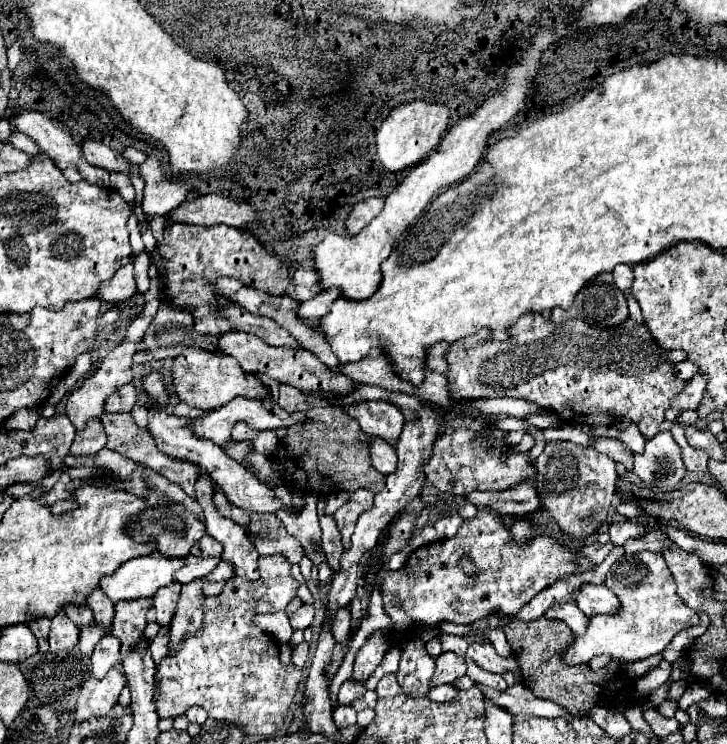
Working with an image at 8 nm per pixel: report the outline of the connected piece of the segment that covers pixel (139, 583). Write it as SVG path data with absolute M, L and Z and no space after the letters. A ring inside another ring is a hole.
M160 554L132 558L112 576L100 578L100 590L116 604L140 598L154 598L160 586L168 586L174 572L184 564L182 558L164 558Z

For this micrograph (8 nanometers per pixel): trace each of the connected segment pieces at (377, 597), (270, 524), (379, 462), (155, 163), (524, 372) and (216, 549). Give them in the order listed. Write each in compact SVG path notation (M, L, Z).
M374 588L372 600L370 600L368 618L362 620L360 630L354 634L354 640L352 640L352 648L350 648L350 650L358 652L360 646L364 644L364 640L368 638L368 634L372 634L372 632L376 632L376 630L390 630L390 624L392 624L392 622L390 622L390 616L384 612L380 588Z
M252 514L250 522L244 526L248 538L258 548L260 556L284 554L290 564L298 564L304 556L304 548L298 540L282 528L282 522L274 514Z
M360 432L358 440L366 442L370 446L370 460L378 472L388 476L388 474L392 474L392 470L396 470L396 450L392 446L388 446L388 442L384 442L382 438L376 438L376 436L368 436L366 432Z
M148 156L148 160L140 164L140 174L146 184L144 200L142 200L142 210L146 216L168 214L170 210L180 206L192 192L190 184L166 178L162 170L162 162L154 156Z
M538 312L522 314L514 326L508 328L508 340L492 340L486 330L454 342L446 352L448 362L448 386L452 402L472 398L522 398L534 402L538 408L552 410L566 424L586 424L588 418L598 420L620 420L628 416L638 424L646 440L658 434L658 426L664 422L664 414L682 390L684 380L676 378L674 362L666 360L668 350L660 348L650 336L646 324L636 324L630 316L610 328L588 326L584 320L566 320L554 324L550 318Z
M204 536L204 538L200 538L200 542L196 542L194 546L192 546L192 550L190 550L194 556L216 556L216 558L220 558L220 554L222 554L222 546L212 538L212 536Z

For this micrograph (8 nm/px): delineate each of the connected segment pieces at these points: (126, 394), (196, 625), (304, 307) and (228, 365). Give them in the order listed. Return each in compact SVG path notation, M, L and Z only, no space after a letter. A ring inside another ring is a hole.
M128 384L128 386L122 386L116 394L112 394L112 398L108 398L106 412L132 412L136 402L138 402L136 388L134 384Z
M198 578L182 586L182 596L178 600L178 610L172 618L172 630L170 630L170 648L174 650L180 646L184 634L192 634L200 630L202 626L202 610L200 602L204 598L202 584L208 582L208 578Z
M324 290L322 294L314 296L312 300L302 302L300 308L298 308L298 316L302 320L308 320L308 322L322 318L322 316L326 316L330 312L330 306L332 306L334 298L338 298L338 296L340 296L338 290Z
M186 348L174 360L172 378L174 378L174 388L178 398L188 406L194 406L200 410L220 408L236 396L258 398L258 400L264 400L266 396L270 396L270 390L254 374L244 372L234 358L228 358L226 354L220 354L220 352L204 352L200 348Z

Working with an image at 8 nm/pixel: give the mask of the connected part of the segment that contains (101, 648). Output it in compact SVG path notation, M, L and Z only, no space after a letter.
M106 634L94 648L94 654L92 654L92 674L96 678L104 678L108 674L108 670L120 662L120 646L122 642L112 636L112 634Z

